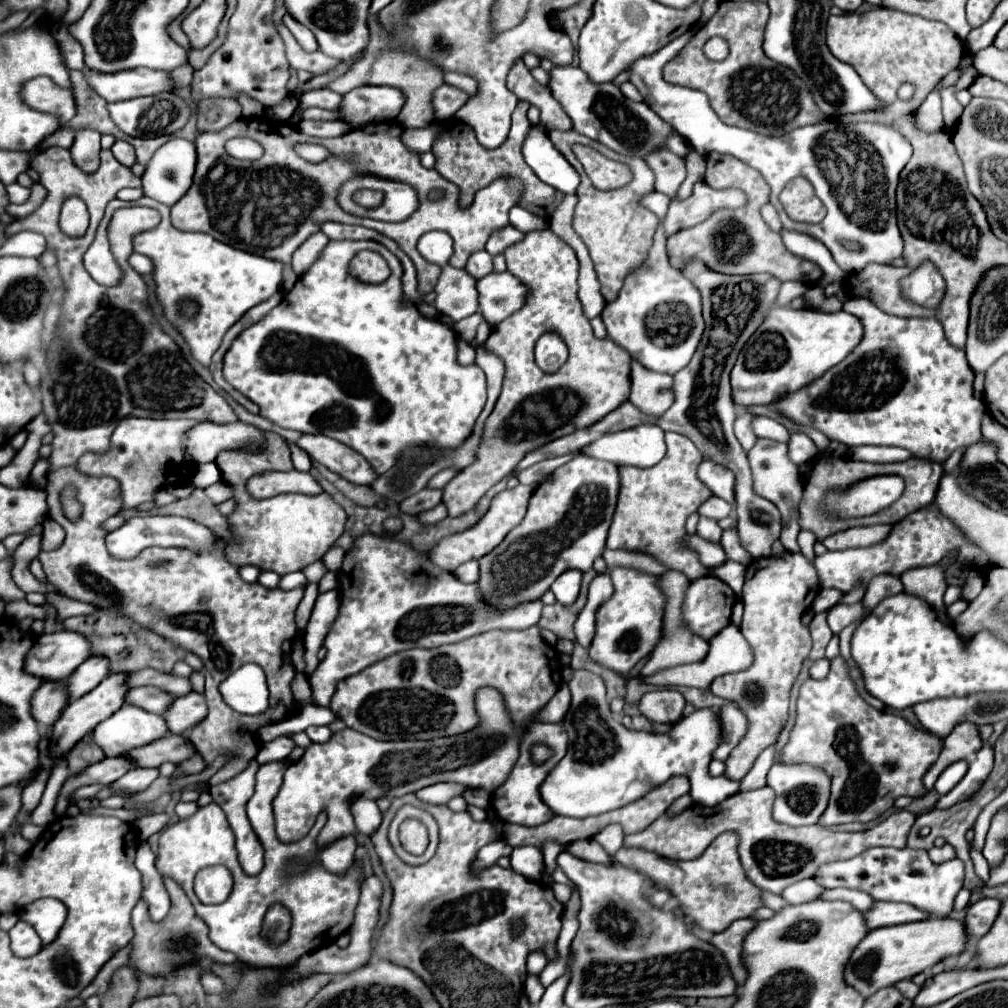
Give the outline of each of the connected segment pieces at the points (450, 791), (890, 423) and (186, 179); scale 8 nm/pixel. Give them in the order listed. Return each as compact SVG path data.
M443 782L443 784L433 784L427 788L421 788L417 792L417 796L425 802L431 802L431 804L447 804L453 796L459 796L463 790L465 790L465 786L461 786L461 784Z
M849 298L843 304L843 310L861 320L865 328L861 344L819 380L775 402L775 410L797 424L821 430L829 440L837 440L849 448L861 444L899 446L913 452L917 458L935 462L945 462L953 450L971 446L979 440L985 402L973 396L973 370L967 364L965 350L947 342L943 326L935 318L904 318L887 314L864 298Z
M171 138L169 142L165 142L151 158L151 162L147 164L147 170L143 174L143 192L145 196L159 200L167 206L173 206L189 188L193 182L193 174L195 174L195 164L197 164L197 152L195 152L195 144L191 140L185 138Z

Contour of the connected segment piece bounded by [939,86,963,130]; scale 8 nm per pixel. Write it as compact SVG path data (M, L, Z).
M949 86L949 88L939 88L939 94L943 98L943 122L945 122L945 128L953 128L963 112L963 106L957 102L955 98L955 88Z

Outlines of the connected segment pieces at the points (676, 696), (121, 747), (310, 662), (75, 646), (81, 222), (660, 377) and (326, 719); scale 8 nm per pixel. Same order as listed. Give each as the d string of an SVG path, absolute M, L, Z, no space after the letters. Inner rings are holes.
M655 690L647 692L641 702L639 710L643 716L647 716L653 722L669 722L675 724L683 716L685 698L677 690Z
M127 704L95 726L93 742L103 750L107 758L115 758L127 754L133 748L151 744L163 738L167 732L169 728L163 716Z
M329 590L317 596L311 620L305 628L303 634L303 644L305 644L305 662L307 662L307 674L313 674L315 666L319 664L317 660L317 652L323 646L323 640L331 628L331 624L335 622L337 614L339 614L339 592L337 590Z
M81 632L41 634L29 650L25 670L43 680L67 680L79 664L91 656L91 644Z
M67 198L61 208L61 230L73 238L83 236L89 226L87 206L79 198Z
M633 362L630 377L633 386L631 386L629 401L641 412L659 416L675 402L675 396L671 392L673 376L647 370L639 362Z
M307 706L307 708L301 708L296 716L293 715L285 721L261 728L258 736L260 741L265 743L280 736L305 731L309 726L329 726L333 720L337 720L337 716L329 708Z

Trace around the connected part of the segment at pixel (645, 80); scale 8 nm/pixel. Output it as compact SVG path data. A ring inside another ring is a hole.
M691 28L659 52L639 58L631 64L631 82L643 94L645 104L651 106L651 110L659 114L659 118L667 120L681 136L685 136L699 154L733 154L741 162L747 160L747 166L759 170L771 186L771 204L779 212L783 228L821 240L833 254L839 268L847 272L861 272L871 262L891 266L895 258L901 258L903 238L899 234L895 218L895 188L899 182L899 172L909 162L913 152L909 140L891 126L871 122L843 124L839 120L823 120L821 124L797 128L781 138L767 138L751 130L723 124L703 92L673 86L661 76L665 62L675 58L681 48L685 48L685 44L695 36L695 30L699 28ZM797 176L807 178L813 184L815 194L827 206L827 218L823 218L823 222L799 224L783 212L779 194L787 186L787 182ZM841 238L859 242L863 250L845 250L839 244Z

